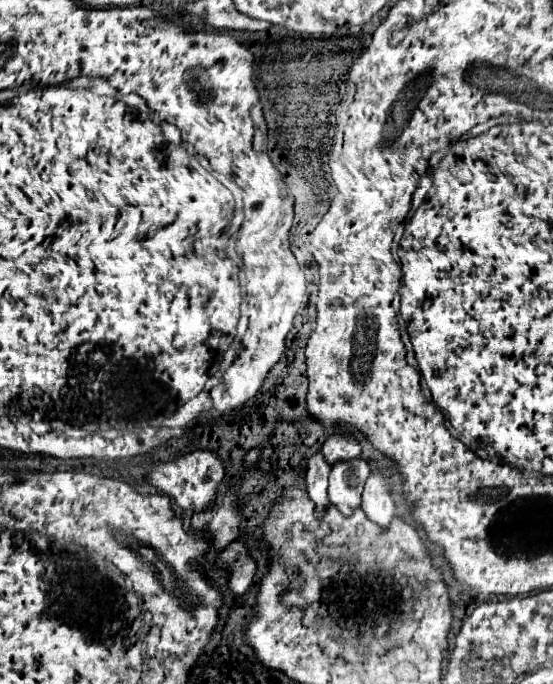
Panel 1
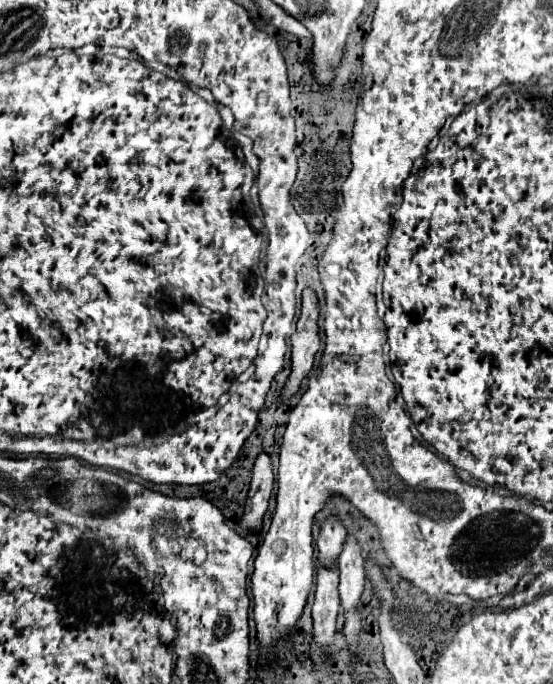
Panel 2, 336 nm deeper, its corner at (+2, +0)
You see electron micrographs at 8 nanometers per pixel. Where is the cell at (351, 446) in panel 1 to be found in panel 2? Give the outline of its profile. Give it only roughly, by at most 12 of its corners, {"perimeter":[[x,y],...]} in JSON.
{"perimeter":[[336,516],[322,524],[318,562],[336,566],[346,530]]}

